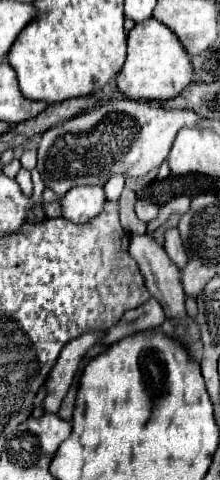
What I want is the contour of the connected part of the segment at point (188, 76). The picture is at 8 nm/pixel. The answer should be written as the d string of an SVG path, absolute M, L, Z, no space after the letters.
M148 18L142 24L136 24L128 34L128 58L122 70L116 76L116 84L120 92L130 100L156 102L170 100L178 96L190 82L194 82L194 72L190 64L190 56L178 44L178 38L170 28L162 22Z

